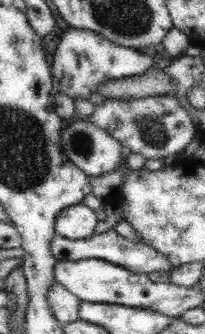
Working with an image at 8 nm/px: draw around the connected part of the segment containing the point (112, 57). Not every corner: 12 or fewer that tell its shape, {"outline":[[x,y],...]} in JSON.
{"outline":[[65,30],[51,92],[87,99],[99,84],[143,74],[151,51]]}

